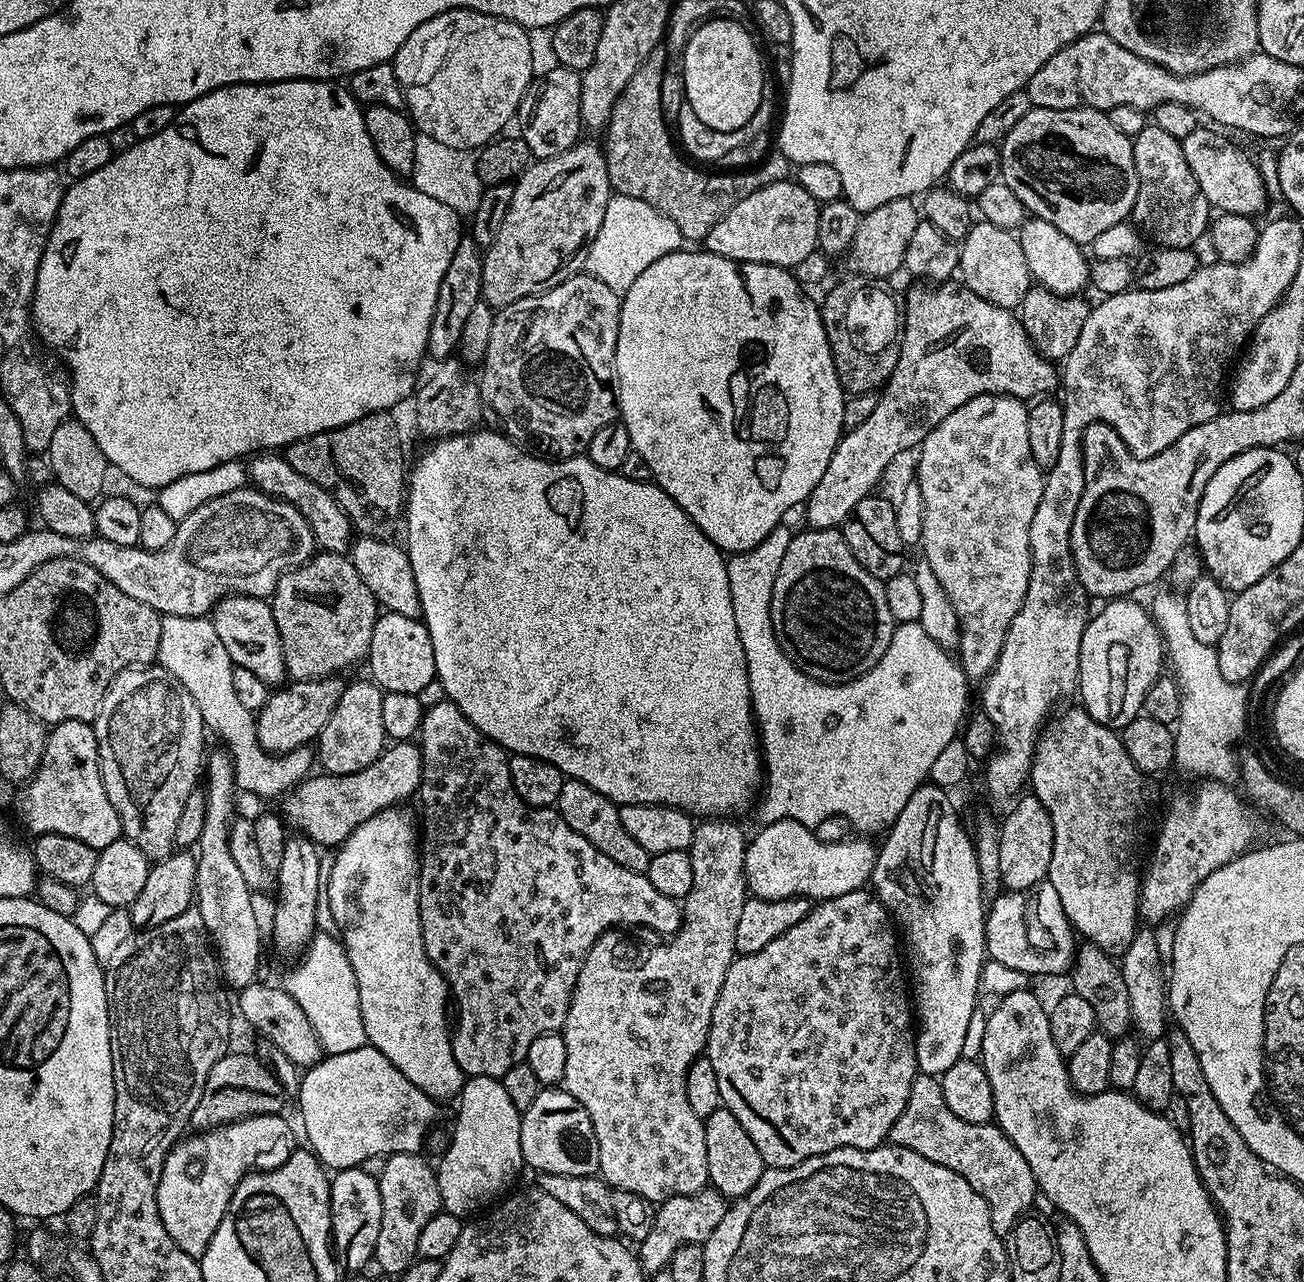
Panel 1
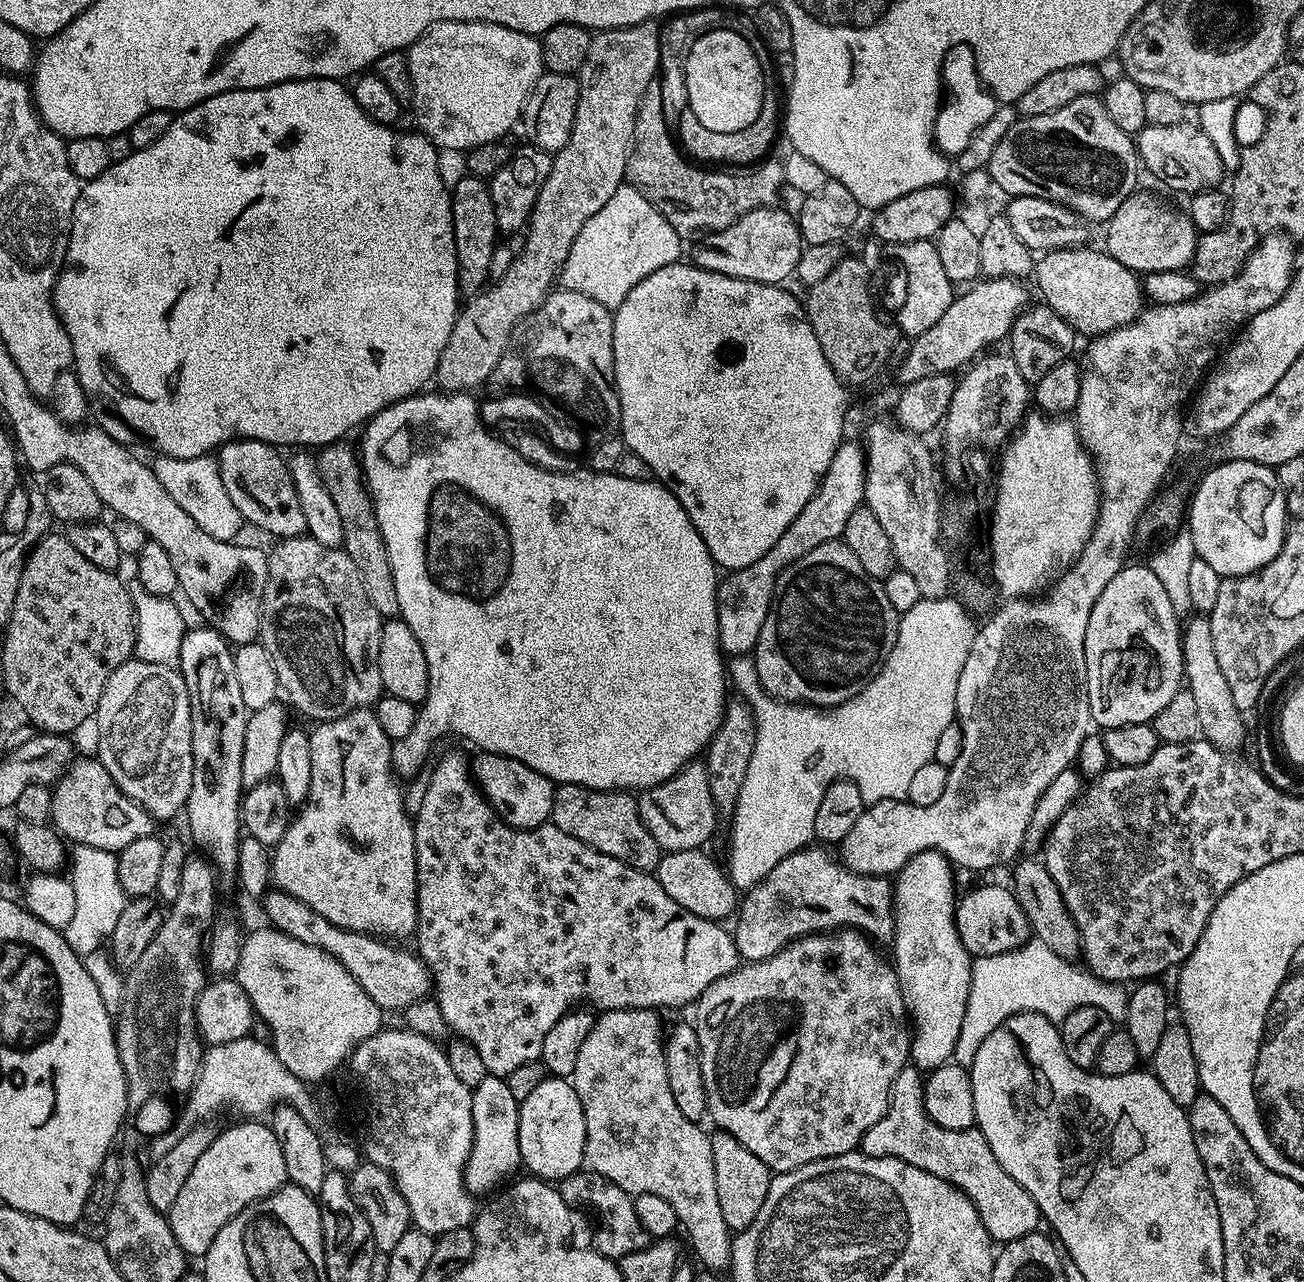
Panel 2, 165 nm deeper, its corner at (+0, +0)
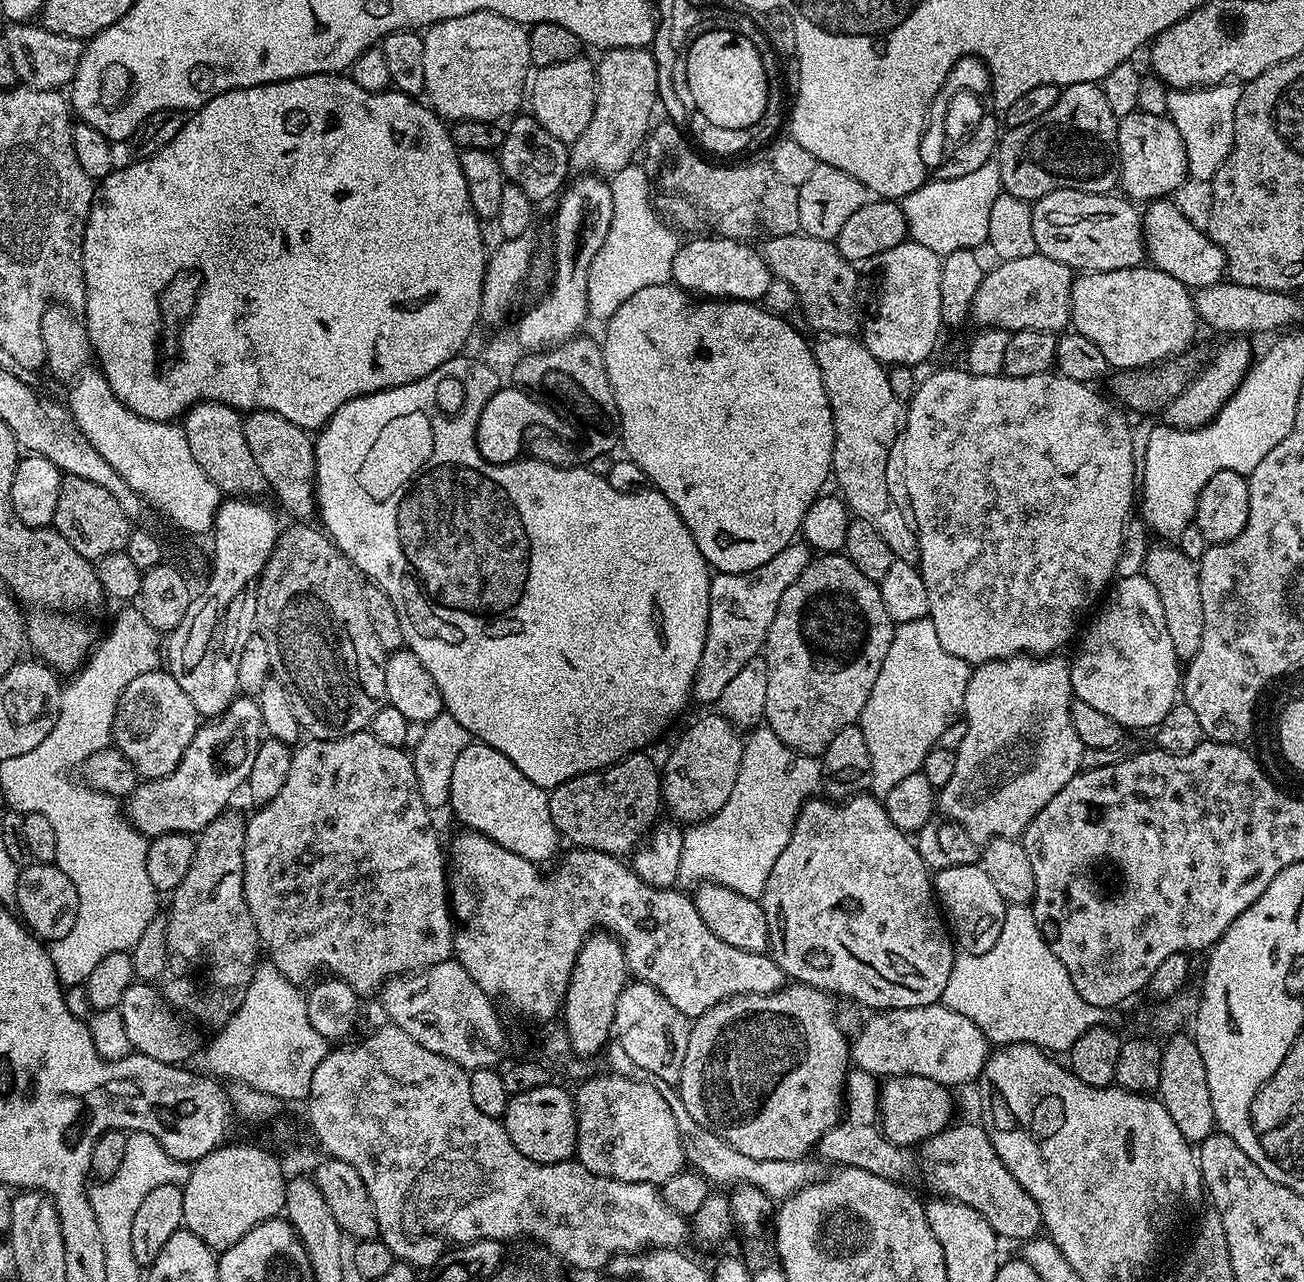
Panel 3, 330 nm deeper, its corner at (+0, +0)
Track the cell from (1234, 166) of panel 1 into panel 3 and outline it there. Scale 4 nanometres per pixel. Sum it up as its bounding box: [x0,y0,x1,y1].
[1118,110,1188,202]

